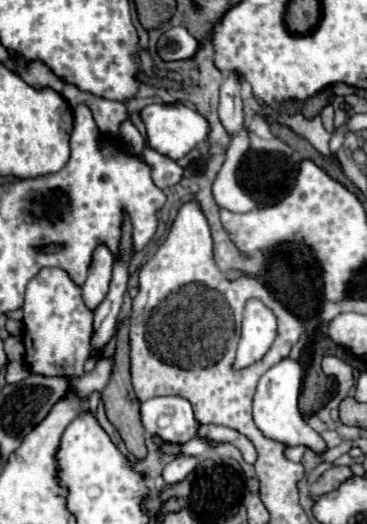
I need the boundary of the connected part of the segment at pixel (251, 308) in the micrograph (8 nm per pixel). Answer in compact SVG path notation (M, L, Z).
M257 299L247 301L235 367L243 369L245 365L259 361L269 351L275 335L277 335L275 313Z

